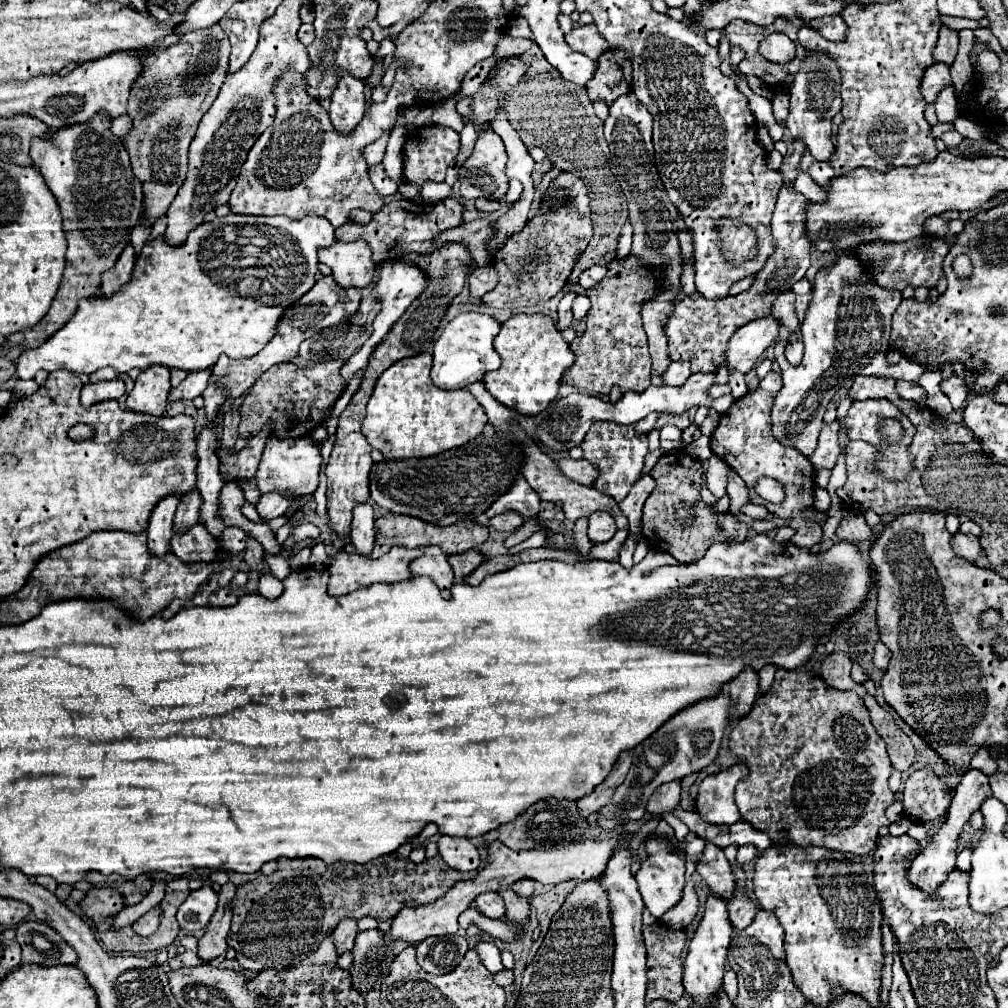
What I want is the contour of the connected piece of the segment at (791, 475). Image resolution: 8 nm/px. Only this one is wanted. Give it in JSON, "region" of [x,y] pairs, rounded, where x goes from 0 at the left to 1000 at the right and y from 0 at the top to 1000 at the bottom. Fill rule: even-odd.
{"region":[[[763,369],[747,389],[743,387],[737,395],[729,397],[727,403],[713,415],[713,423],[705,433],[705,446],[709,452],[719,456],[737,474],[737,478],[741,480],[741,486],[743,486],[743,496],[747,500],[759,502],[765,510],[769,510],[777,516],[781,514],[781,520],[791,526],[791,530],[785,536],[789,536],[791,542],[805,544],[809,538],[814,538],[814,522],[805,516],[799,516],[797,506],[803,506],[805,498],[807,498],[809,468],[807,468],[805,458],[795,448],[791,448],[785,442],[773,440],[765,433],[765,425],[763,425],[765,423],[765,401],[767,401],[769,391],[773,389],[773,385],[775,385],[775,371]],[[755,472],[765,472],[773,480],[777,480],[779,496],[775,500],[765,500],[749,490],[747,480]]]}

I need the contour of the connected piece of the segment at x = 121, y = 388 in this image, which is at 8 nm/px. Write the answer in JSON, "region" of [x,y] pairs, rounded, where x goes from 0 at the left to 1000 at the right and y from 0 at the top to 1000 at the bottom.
{"region":[[[120,375],[110,377],[110,379],[94,379],[94,381],[86,381],[80,387],[80,401],[84,405],[90,405],[96,399],[102,397],[116,397],[124,391],[124,381]]]}

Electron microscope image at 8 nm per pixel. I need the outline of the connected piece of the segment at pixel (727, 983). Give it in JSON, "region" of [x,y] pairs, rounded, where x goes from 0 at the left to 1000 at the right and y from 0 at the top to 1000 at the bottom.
{"region":[[[721,962],[721,964],[719,964],[717,982],[721,984],[721,988],[723,988],[725,992],[731,990],[731,970],[729,970],[729,964],[727,964],[727,962]]]}

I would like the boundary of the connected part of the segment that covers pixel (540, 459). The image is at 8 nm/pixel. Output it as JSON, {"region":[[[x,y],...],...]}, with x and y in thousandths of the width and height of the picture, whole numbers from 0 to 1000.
{"region":[[[523,437],[523,440],[519,440],[521,442],[521,458],[519,458],[519,472],[521,472],[521,476],[527,480],[527,484],[535,490],[535,494],[537,496],[541,496],[541,498],[555,498],[557,502],[559,502],[559,506],[561,506],[561,514],[563,516],[574,516],[574,514],[578,514],[578,512],[586,512],[588,508],[592,508],[592,506],[600,506],[600,508],[604,508],[608,514],[610,514],[610,518],[612,518],[612,524],[620,524],[622,522],[622,516],[620,516],[620,512],[614,508],[614,502],[612,502],[612,498],[606,494],[606,492],[602,492],[602,490],[598,490],[598,488],[594,488],[594,486],[590,486],[590,484],[582,484],[582,482],[576,482],[576,480],[572,480],[572,478],[568,478],[568,476],[564,476],[555,464],[553,464],[553,460],[543,452],[543,450],[539,450],[535,444],[533,444],[533,440],[531,438],[525,438]]]}

